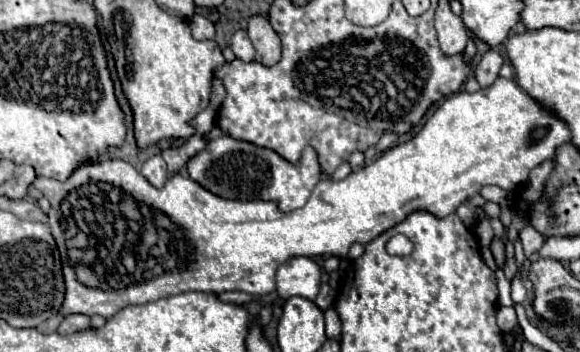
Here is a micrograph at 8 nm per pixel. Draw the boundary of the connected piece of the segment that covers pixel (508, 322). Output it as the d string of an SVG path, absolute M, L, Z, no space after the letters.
M500 307L496 314L497 324L503 334L510 334L518 325L517 314L513 307Z

